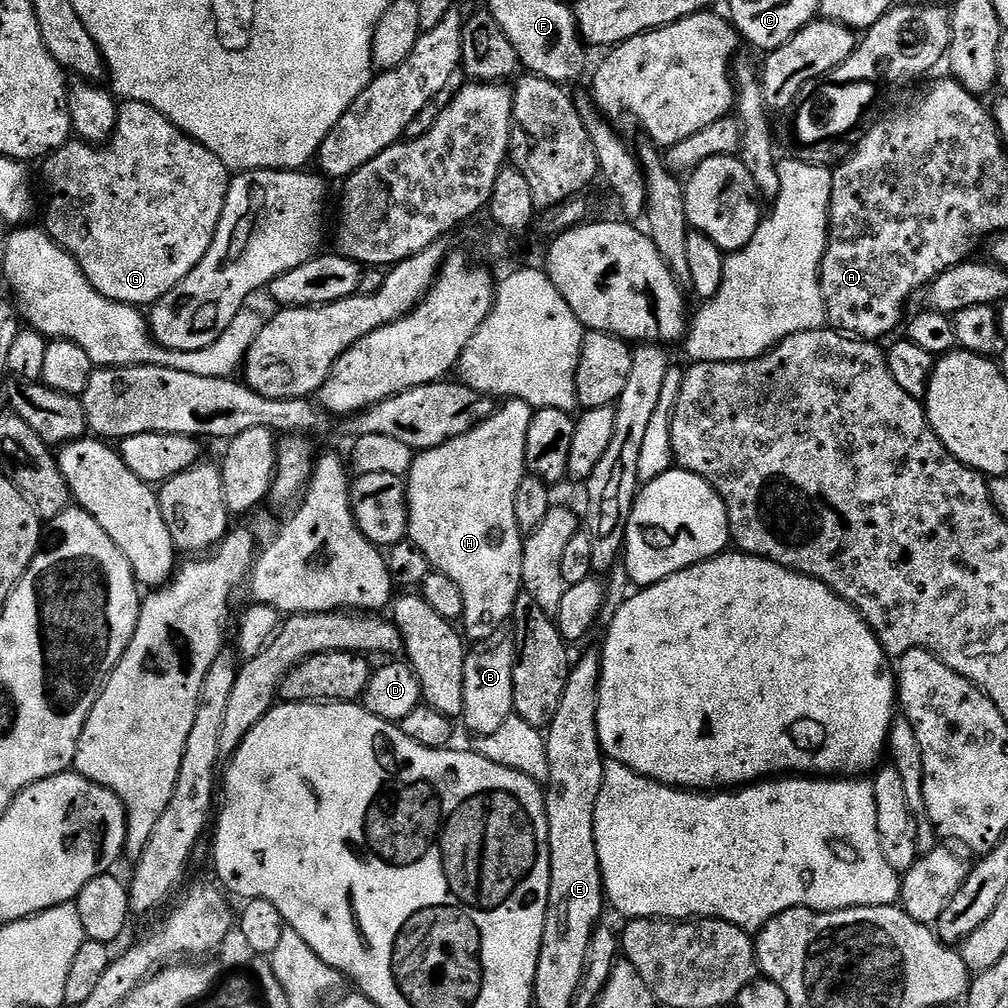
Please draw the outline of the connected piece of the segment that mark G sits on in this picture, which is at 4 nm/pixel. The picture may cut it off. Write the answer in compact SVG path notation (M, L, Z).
M137 100L121 103L119 110L116 129L107 144L93 146L83 142L69 142L57 152L49 154L43 161L44 184L48 187L48 209L44 212L42 227L59 248L69 252L74 262L78 262L82 274L86 274L90 286L94 286L98 294L119 304L151 306L157 304L166 294L170 294L170 290L174 290L174 286L178 286L178 282L182 282L182 278L186 278L190 270L198 266L198 262L202 261L206 250L210 248L210 242L214 241L215 230L218 229L218 222L222 218L222 210L226 206L230 169L214 154L210 154L206 146L202 146L197 140L190 139L185 132L178 130L178 126L171 124L158 110Z

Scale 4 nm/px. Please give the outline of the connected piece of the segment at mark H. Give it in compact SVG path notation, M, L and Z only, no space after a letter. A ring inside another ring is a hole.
M505 399L492 417L474 430L419 453L406 477L407 539L426 554L435 571L446 574L446 578L454 578L462 593L462 632L469 641L491 641L497 635L495 632L511 621L516 599L524 586L522 554L525 537L518 526L518 518L514 518L514 494L518 494L518 482L522 482L526 474L526 434L530 430L533 411L526 402Z

